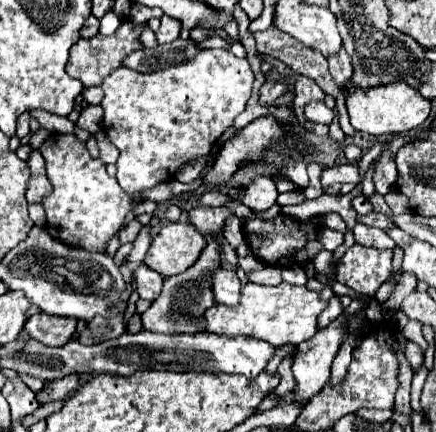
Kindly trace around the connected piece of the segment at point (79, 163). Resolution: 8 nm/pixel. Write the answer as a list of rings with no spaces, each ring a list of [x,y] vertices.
[[[49,135],[39,151],[45,157],[47,177],[53,185],[53,191],[43,197],[43,209],[47,215],[45,229],[53,239],[69,247],[103,253],[109,239],[121,229],[125,215],[135,207],[131,197],[119,187],[117,179],[107,175],[105,163],[93,159],[85,143],[75,135]]]

